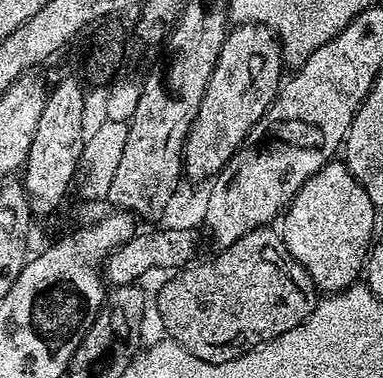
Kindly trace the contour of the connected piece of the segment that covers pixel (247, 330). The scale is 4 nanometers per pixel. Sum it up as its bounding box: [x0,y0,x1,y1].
[158,228,320,362]

